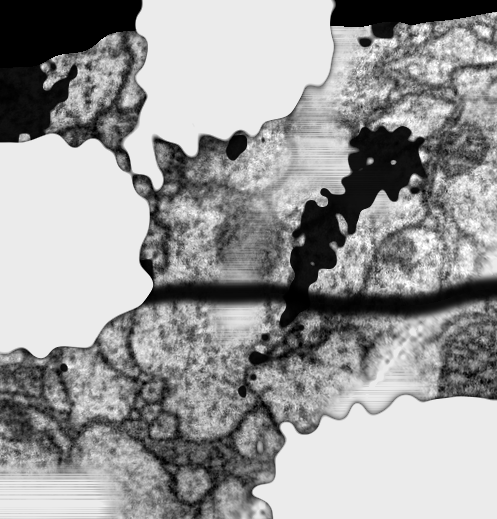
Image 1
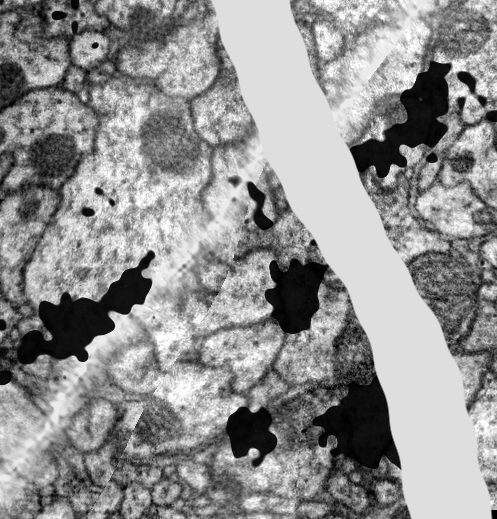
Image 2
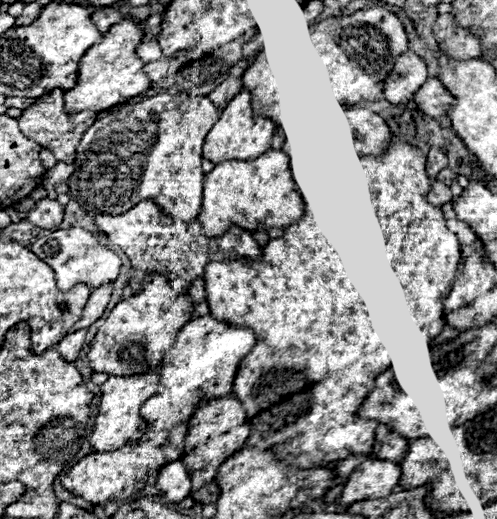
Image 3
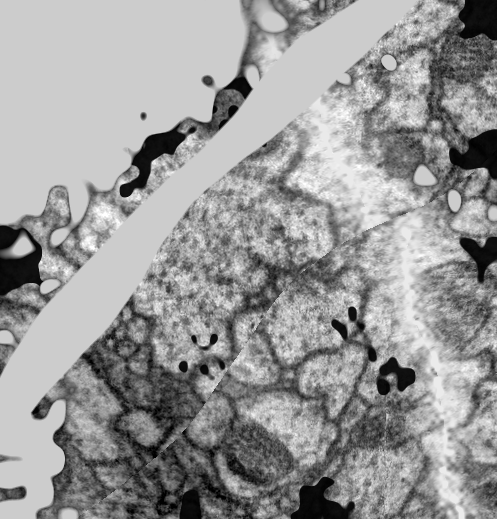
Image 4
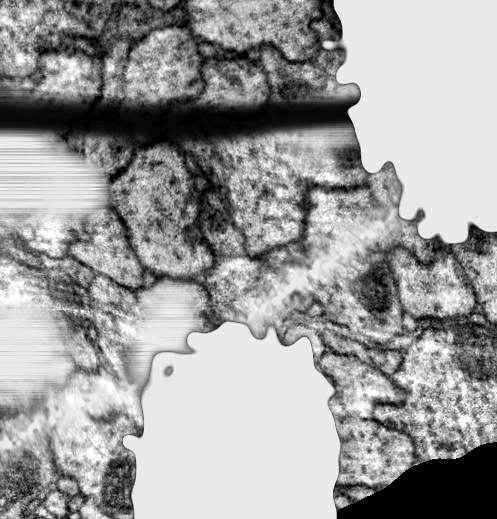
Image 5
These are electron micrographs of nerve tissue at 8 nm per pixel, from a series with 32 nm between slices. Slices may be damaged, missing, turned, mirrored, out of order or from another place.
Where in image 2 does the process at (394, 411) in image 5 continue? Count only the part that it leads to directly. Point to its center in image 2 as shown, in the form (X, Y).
(496, 59)

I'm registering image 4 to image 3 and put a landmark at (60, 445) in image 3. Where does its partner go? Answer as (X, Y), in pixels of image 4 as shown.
(462, 48)

